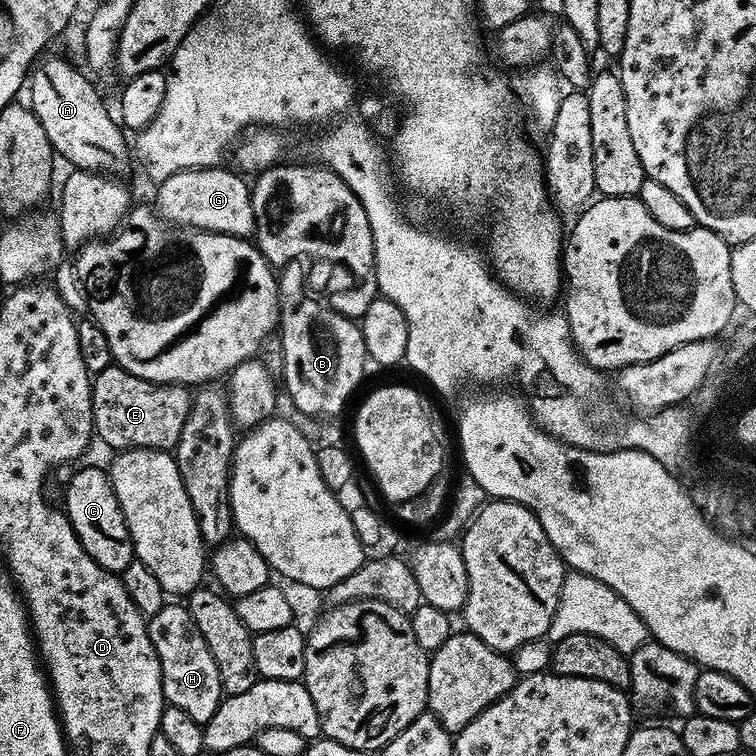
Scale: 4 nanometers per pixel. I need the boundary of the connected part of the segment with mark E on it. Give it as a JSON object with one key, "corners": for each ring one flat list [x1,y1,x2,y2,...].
{"corners":[[110,367,92,376,92,426,95,435,111,450,127,450,129,448,175,449,182,434,182,426,186,426,186,418,192,409,193,393,182,384,155,384,149,380,138,378,126,370]]}

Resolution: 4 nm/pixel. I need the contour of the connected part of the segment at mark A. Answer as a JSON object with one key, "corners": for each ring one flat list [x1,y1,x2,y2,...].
{"corners":[[52,56,45,64,37,63,31,69,26,84,27,103,46,130,55,155,69,160,73,169,82,172,120,174,128,168,130,144,124,141,125,129,108,113,100,92,75,68]]}

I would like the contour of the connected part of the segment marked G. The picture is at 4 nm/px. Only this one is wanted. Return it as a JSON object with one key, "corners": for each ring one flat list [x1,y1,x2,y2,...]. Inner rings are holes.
{"corners":[[224,167,187,168,159,181,155,185,155,211,168,223,181,224,184,228,201,228,207,232,221,232,227,236,251,237,256,222,251,205,252,190,249,181,244,181,239,176,239,171,231,172]]}

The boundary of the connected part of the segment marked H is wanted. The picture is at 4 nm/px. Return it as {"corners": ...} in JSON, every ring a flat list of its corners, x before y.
{"corners":[[180,602,165,603,164,608,148,620,148,633,160,659,165,701,178,706,178,710,186,710,186,714,190,714,194,722,201,726,207,725,214,718,224,691,220,685,214,654,210,654,210,646,206,646,187,607]]}

